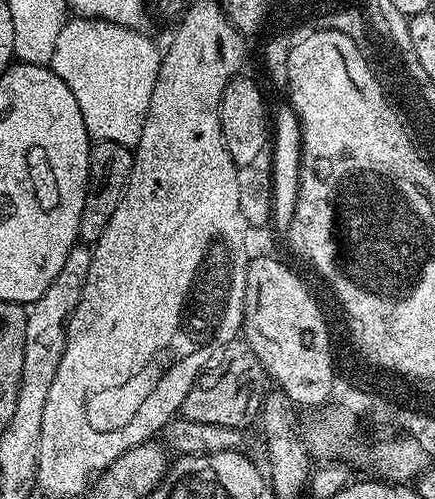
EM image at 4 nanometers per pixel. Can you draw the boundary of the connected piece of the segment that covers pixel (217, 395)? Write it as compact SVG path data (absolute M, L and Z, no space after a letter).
M235 340L226 347L217 361L198 375L188 396L184 396L180 414L181 417L196 420L200 424L246 428L262 411L262 399L266 397L267 389L268 379L260 360L256 360L256 352L252 352L245 341Z

